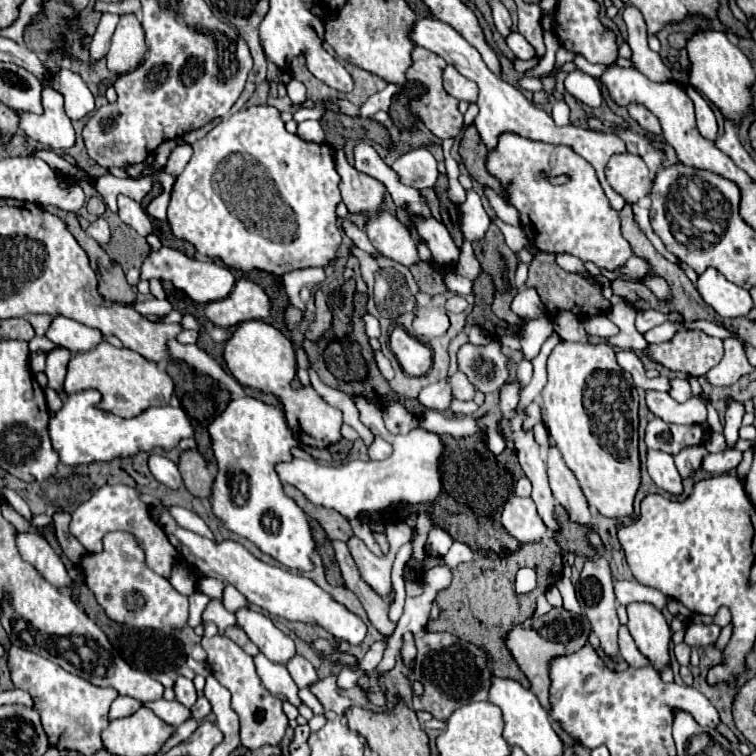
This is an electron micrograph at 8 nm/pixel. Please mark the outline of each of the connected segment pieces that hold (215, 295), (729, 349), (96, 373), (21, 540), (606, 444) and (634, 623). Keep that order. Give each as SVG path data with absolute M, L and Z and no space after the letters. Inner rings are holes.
M167 246L159 248L157 252L151 250L147 254L147 258L143 260L141 280L151 280L151 278L173 282L175 288L183 290L191 300L195 300L199 304L207 304L207 302L213 302L213 300L227 298L231 288L233 288L233 284L235 284L235 276L233 276L233 272L229 268L219 266L215 262L201 262L201 260L189 258L183 252L167 248Z
M735 336L725 338L723 344L725 344L725 354L723 354L721 362L705 374L705 380L713 386L731 386L743 374L755 372L755 366L751 366L747 360L745 344L739 338L735 338Z
M101 342L97 348L75 354L69 360L63 390L67 396L83 390L99 390L101 402L97 404L97 408L113 412L121 418L129 418L137 416L137 412L143 412L149 406L165 406L173 394L173 380L165 372L161 372L157 364L147 362L137 352Z
M17 532L17 548L25 560L29 560L45 580L61 590L71 588L71 578L61 562L61 558L53 552L49 542L39 532Z
M559 342L549 360L547 360L547 384L541 392L543 408L547 414L547 428L553 436L559 452L563 454L565 464L579 480L579 486L589 502L599 514L609 518L631 516L633 514L633 498L639 488L639 450L637 450L637 406L633 400L633 380L631 374L625 372L617 360L613 346L599 342Z
M631 602L627 606L629 622L627 628L637 642L637 648L651 660L659 670L669 662L669 640L671 630L665 616L647 602Z

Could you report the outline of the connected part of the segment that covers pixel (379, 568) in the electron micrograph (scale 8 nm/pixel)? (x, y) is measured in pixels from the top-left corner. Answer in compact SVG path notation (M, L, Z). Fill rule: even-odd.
M349 536L347 540L349 552L361 572L361 578L377 592L377 594L387 594L389 586L391 586L391 564L393 558L385 556L373 556L367 546L363 544L363 540L359 540L357 536Z

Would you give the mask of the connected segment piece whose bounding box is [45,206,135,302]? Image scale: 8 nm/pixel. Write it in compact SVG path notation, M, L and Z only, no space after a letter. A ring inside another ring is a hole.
M47 206L45 210L51 212L51 214L55 214L55 216L59 216L59 218L67 224L67 228L71 230L71 234L73 234L75 240L79 242L79 246L87 252L89 262L91 262L91 266L93 266L93 270L95 270L95 274L97 274L97 282L99 282L97 290L99 290L99 294L101 294L103 298L107 298L107 300L133 302L133 300L135 300L135 294L133 294L131 286L127 284L121 266L115 264L115 262L105 254L105 250L103 250L93 238L89 238L89 236L81 230L81 226L79 226L79 222L77 222L77 216L75 216L73 212L65 212L65 210L53 208L53 206Z

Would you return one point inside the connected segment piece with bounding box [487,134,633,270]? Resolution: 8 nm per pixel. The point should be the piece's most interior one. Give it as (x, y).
(576, 217)

